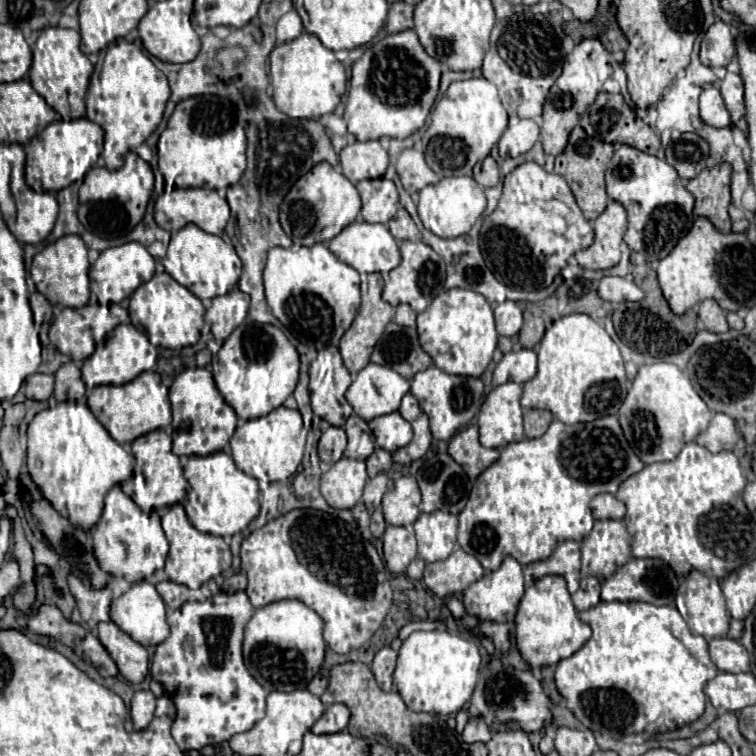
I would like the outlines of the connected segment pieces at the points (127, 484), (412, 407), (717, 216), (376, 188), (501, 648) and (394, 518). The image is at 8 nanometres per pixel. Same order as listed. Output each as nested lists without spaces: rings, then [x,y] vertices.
[[[164,430],[144,434],[132,442],[132,454],[136,458],[134,476],[121,484],[122,491],[130,496],[144,512],[152,512],[162,506],[178,504],[186,498],[188,482],[182,474],[182,464],[172,454],[172,438]]]
[[[406,394],[406,396],[402,398],[402,404],[400,404],[398,412],[400,412],[408,422],[412,422],[412,420],[420,414],[420,406],[418,406],[418,402],[416,402],[416,398],[414,398],[412,394]]]
[[[724,162],[714,168],[704,168],[688,182],[688,190],[696,198],[694,214],[712,220],[720,232],[730,232],[730,172],[732,166]]]
[[[386,178],[362,180],[356,188],[362,198],[360,214],[366,222],[386,224],[398,212],[398,192],[394,182]]]
[[[482,622],[480,624],[480,630],[494,642],[496,646],[496,656],[502,656],[510,642],[508,642],[508,632],[512,630],[514,626],[512,624],[496,624],[496,622]]]
[[[400,476],[382,498],[384,518],[392,526],[408,526],[420,514],[420,490],[414,476]]]

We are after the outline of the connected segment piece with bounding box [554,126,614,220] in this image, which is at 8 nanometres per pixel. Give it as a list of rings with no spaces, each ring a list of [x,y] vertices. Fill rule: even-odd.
[[[576,126],[568,138],[568,144],[564,148],[562,154],[556,156],[556,162],[554,162],[554,172],[564,176],[568,186],[572,188],[574,196],[576,196],[576,202],[580,206],[580,210],[584,212],[584,216],[588,220],[596,220],[604,208],[608,206],[610,198],[606,196],[606,188],[604,188],[604,170],[606,170],[606,164],[610,162],[612,158],[612,144],[606,144],[606,142],[600,142],[596,138],[590,138],[582,126]]]

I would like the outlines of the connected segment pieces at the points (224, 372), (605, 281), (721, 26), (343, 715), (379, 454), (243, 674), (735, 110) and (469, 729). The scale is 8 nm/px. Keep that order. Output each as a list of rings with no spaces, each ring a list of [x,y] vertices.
[[[242,324],[222,344],[218,366],[212,374],[222,398],[234,408],[238,418],[252,420],[284,404],[298,384],[298,370],[298,352],[280,328],[272,324]]]
[[[604,276],[598,284],[598,296],[606,302],[624,302],[624,300],[642,300],[644,292],[628,278]]]
[[[716,20],[702,38],[700,62],[710,68],[728,66],[736,54],[732,30],[722,20]]]
[[[332,704],[324,710],[322,718],[312,726],[314,734],[336,734],[346,730],[350,720],[350,712],[344,704]]]
[[[376,448],[372,456],[366,460],[366,466],[368,466],[368,476],[374,478],[378,472],[388,472],[392,468],[392,456],[388,450]]]
[[[242,590],[232,594],[218,592],[204,602],[186,602],[178,610],[172,610],[168,614],[170,634],[154,650],[150,674],[154,680],[158,680],[164,686],[166,696],[170,696],[172,702],[176,704],[178,714],[172,724],[172,738],[176,740],[182,752],[202,750],[208,744],[218,746],[230,740],[234,734],[250,730],[254,722],[264,718],[266,692],[246,670],[242,660],[242,634],[250,616],[252,616],[252,604],[246,592]]]
[[[728,72],[726,78],[722,80],[722,98],[726,102],[726,108],[730,112],[732,124],[736,128],[740,128],[742,132],[748,130],[746,120],[744,120],[744,86],[742,86],[742,78],[738,74]]]
[[[480,718],[468,720],[468,724],[466,724],[464,732],[462,732],[462,740],[466,744],[474,744],[474,742],[484,742],[486,744],[490,738],[492,738],[492,734],[490,734],[488,726]]]

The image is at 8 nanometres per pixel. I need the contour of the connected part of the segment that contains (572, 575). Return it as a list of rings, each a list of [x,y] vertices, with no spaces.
[[[566,540],[554,550],[554,554],[550,558],[524,566],[526,586],[532,586],[534,580],[538,580],[546,574],[564,576],[568,582],[570,594],[574,594],[580,584],[580,542]]]

